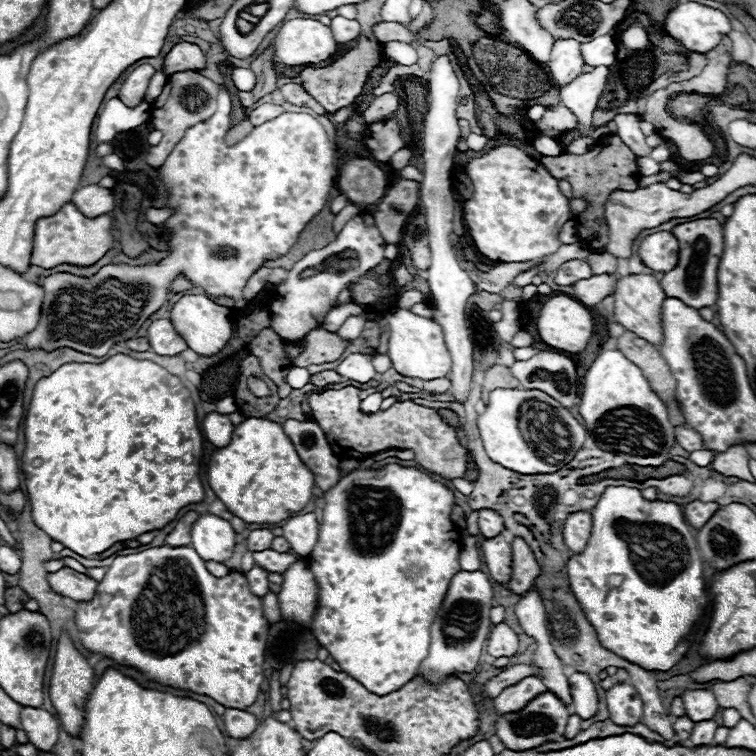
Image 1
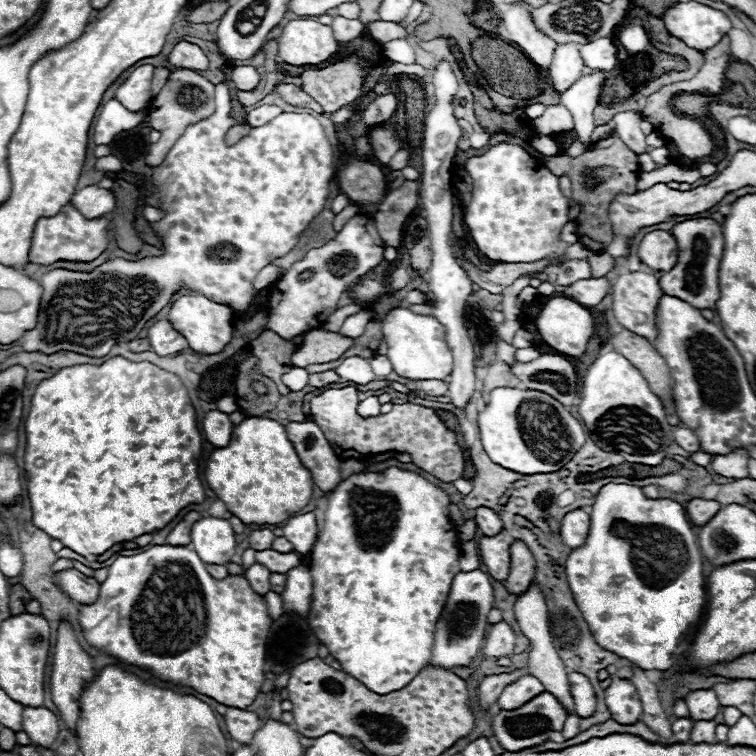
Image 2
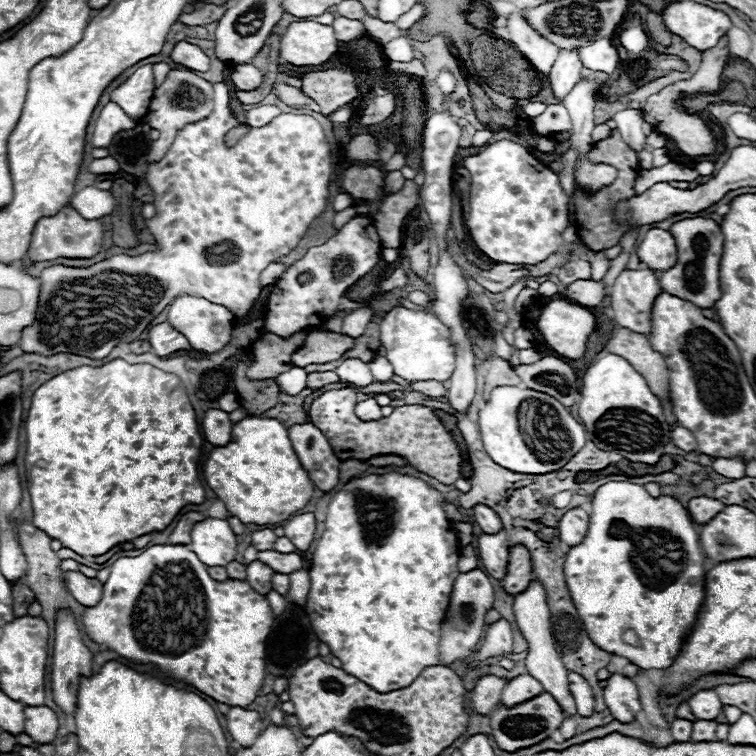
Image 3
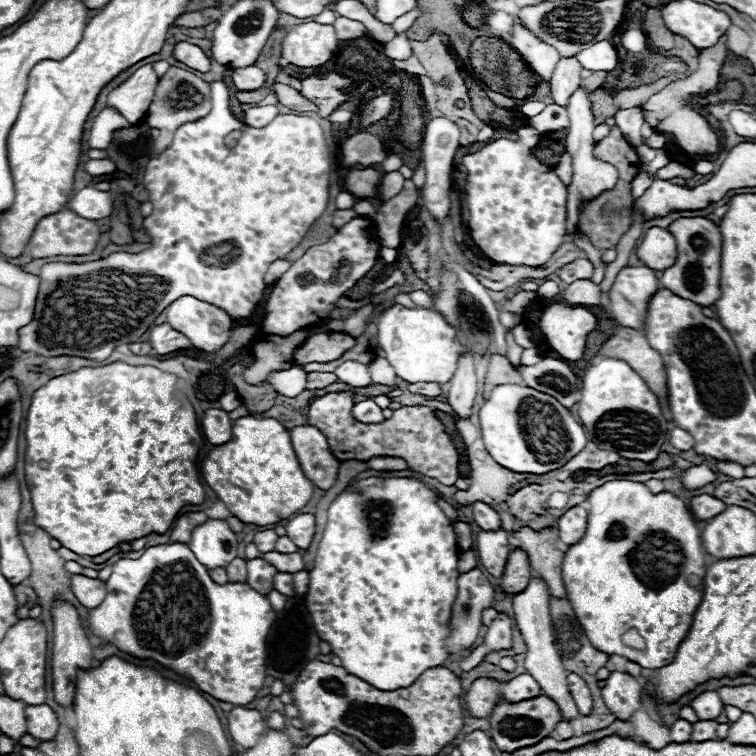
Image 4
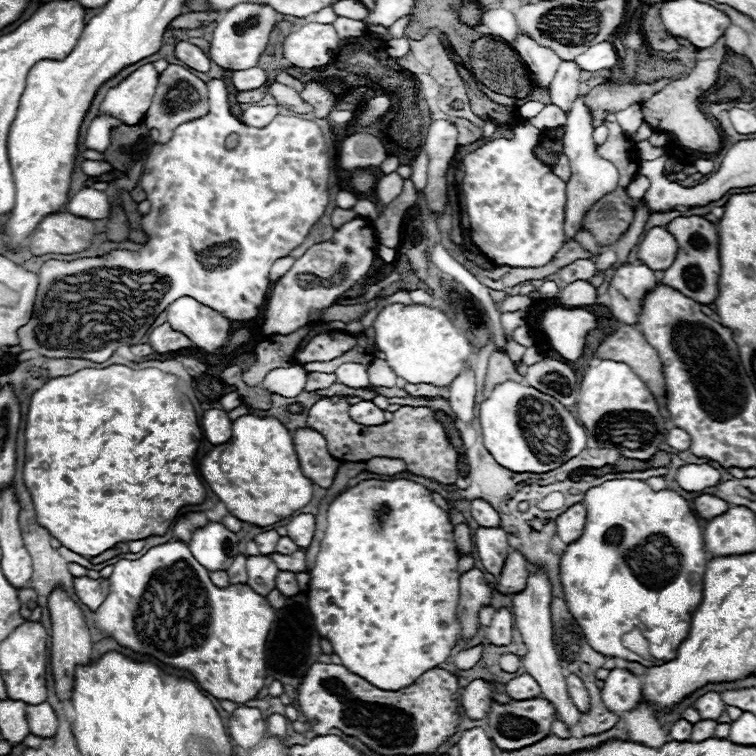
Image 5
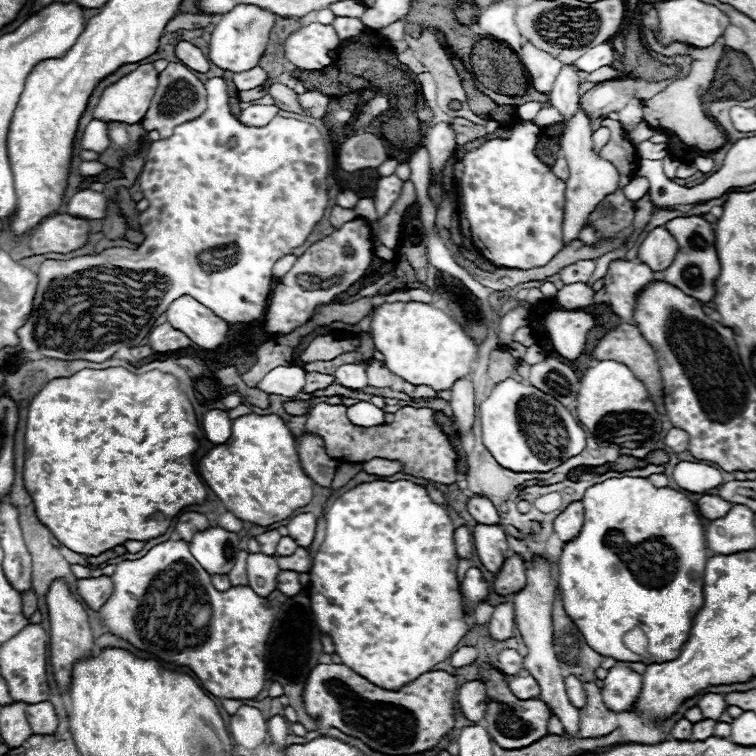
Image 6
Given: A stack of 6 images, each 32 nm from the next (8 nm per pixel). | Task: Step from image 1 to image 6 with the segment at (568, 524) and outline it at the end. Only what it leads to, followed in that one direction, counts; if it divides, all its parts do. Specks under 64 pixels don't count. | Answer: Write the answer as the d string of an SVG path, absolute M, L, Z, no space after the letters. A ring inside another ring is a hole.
M572 502L562 514L554 520L554 532L562 542L574 540L584 526L584 506L582 502Z

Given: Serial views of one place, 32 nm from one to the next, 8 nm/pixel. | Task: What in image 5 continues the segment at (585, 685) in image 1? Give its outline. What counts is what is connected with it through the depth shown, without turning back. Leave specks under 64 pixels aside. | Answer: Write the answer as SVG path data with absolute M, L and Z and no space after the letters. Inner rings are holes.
M570 674L566 682L568 682L568 694L574 700L576 708L580 712L588 712L588 708L590 708L590 694L588 694L584 682L576 674Z

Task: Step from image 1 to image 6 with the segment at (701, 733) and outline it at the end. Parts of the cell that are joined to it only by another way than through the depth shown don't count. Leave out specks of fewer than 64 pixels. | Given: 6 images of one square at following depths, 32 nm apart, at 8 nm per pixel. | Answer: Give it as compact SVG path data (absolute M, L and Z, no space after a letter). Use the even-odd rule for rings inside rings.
M700 720L694 724L694 730L692 730L692 742L694 740L706 740L710 736L714 736L714 726L716 726L716 720Z

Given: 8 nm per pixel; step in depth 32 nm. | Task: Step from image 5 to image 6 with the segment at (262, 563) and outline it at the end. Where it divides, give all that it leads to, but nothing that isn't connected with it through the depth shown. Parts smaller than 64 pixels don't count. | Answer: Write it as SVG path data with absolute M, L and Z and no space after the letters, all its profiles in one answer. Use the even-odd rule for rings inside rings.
M250 554L248 556L248 586L258 596L268 596L276 590L276 574L280 572L276 558L266 554Z

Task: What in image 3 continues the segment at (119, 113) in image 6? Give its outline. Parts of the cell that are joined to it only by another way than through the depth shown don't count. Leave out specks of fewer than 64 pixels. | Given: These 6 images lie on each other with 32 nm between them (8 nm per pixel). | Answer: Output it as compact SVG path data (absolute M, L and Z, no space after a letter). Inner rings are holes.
M152 64L140 66L124 84L120 84L110 100L116 102L128 116L140 118L148 112L150 100L154 96L154 72Z

